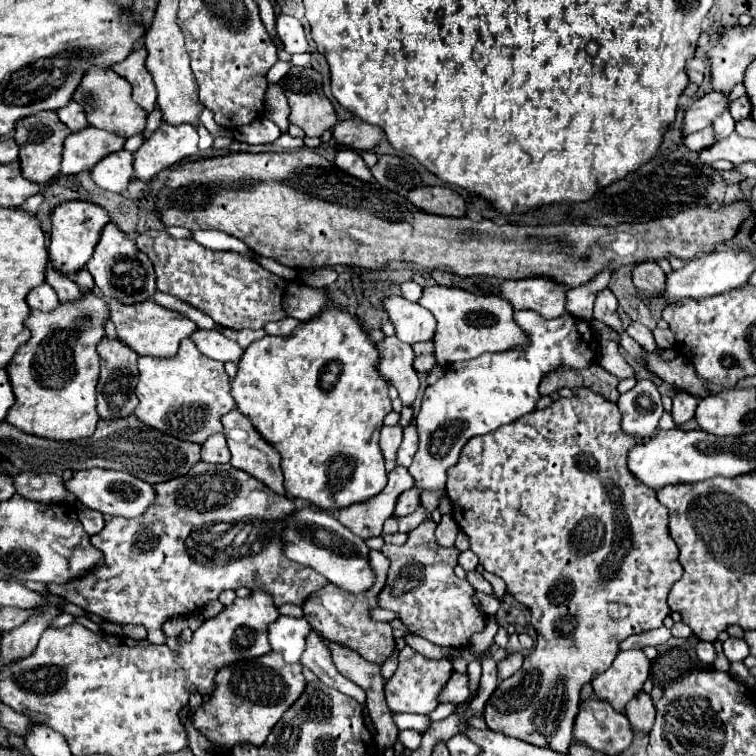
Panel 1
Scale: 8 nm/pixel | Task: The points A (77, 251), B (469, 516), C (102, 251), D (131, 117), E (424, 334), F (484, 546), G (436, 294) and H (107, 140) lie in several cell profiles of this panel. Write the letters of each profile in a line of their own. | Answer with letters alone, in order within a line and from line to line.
A
B F
C
D
E
G
H

